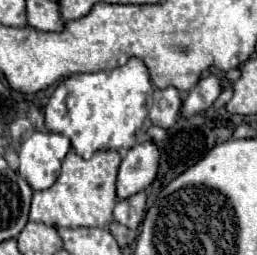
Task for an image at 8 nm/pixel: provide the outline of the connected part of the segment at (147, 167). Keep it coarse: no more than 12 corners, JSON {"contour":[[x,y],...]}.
{"contour":[[152,141],[132,147],[120,163],[116,195],[128,199],[156,177]]}

